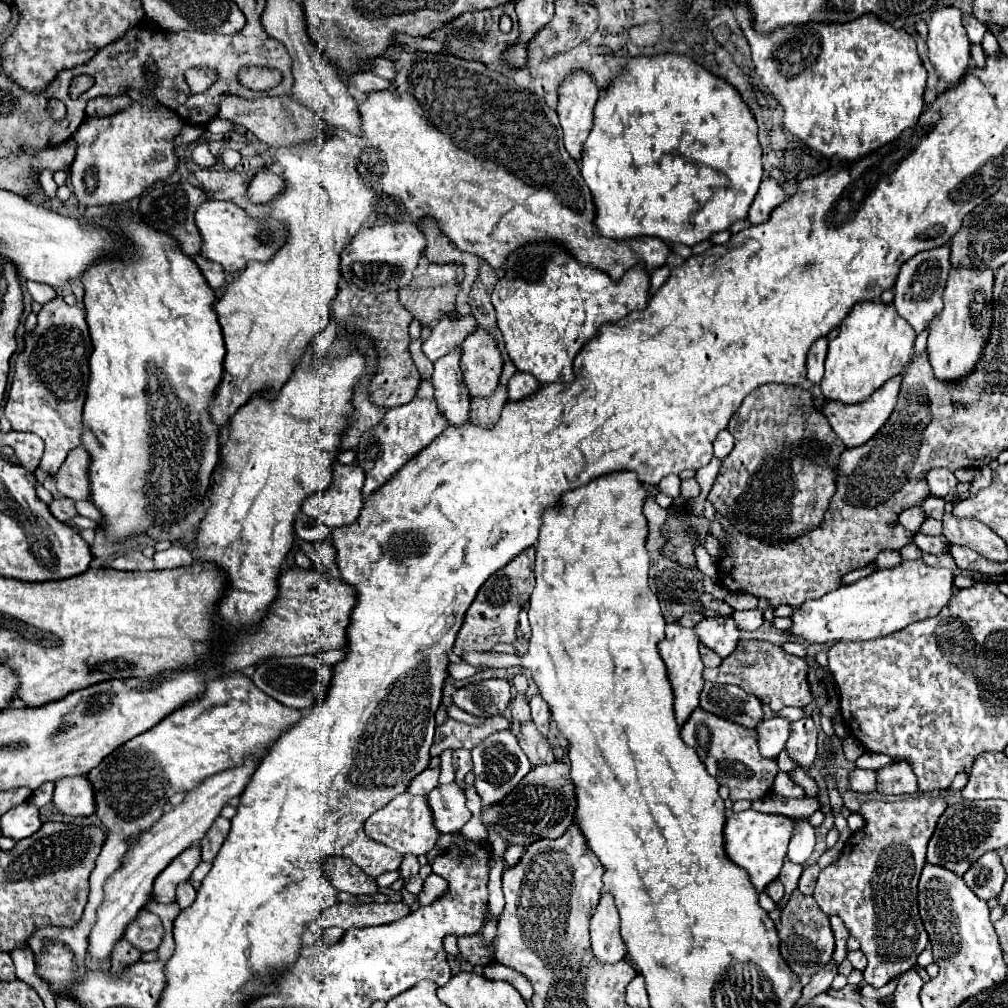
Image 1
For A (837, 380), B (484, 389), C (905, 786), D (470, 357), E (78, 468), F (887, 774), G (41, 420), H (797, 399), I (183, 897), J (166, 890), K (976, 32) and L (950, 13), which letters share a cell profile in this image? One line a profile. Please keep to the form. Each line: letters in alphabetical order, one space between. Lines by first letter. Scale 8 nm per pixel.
A
B D
C F
E
G
H
I
J
K
L

